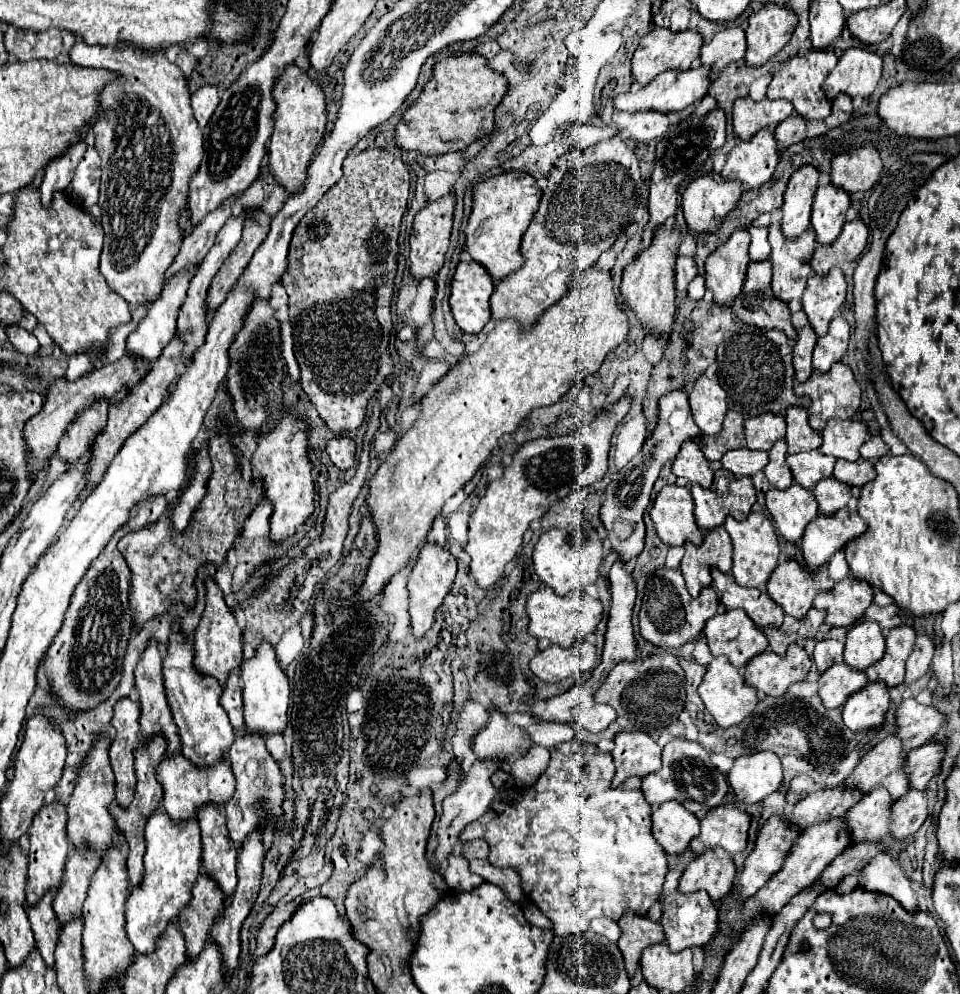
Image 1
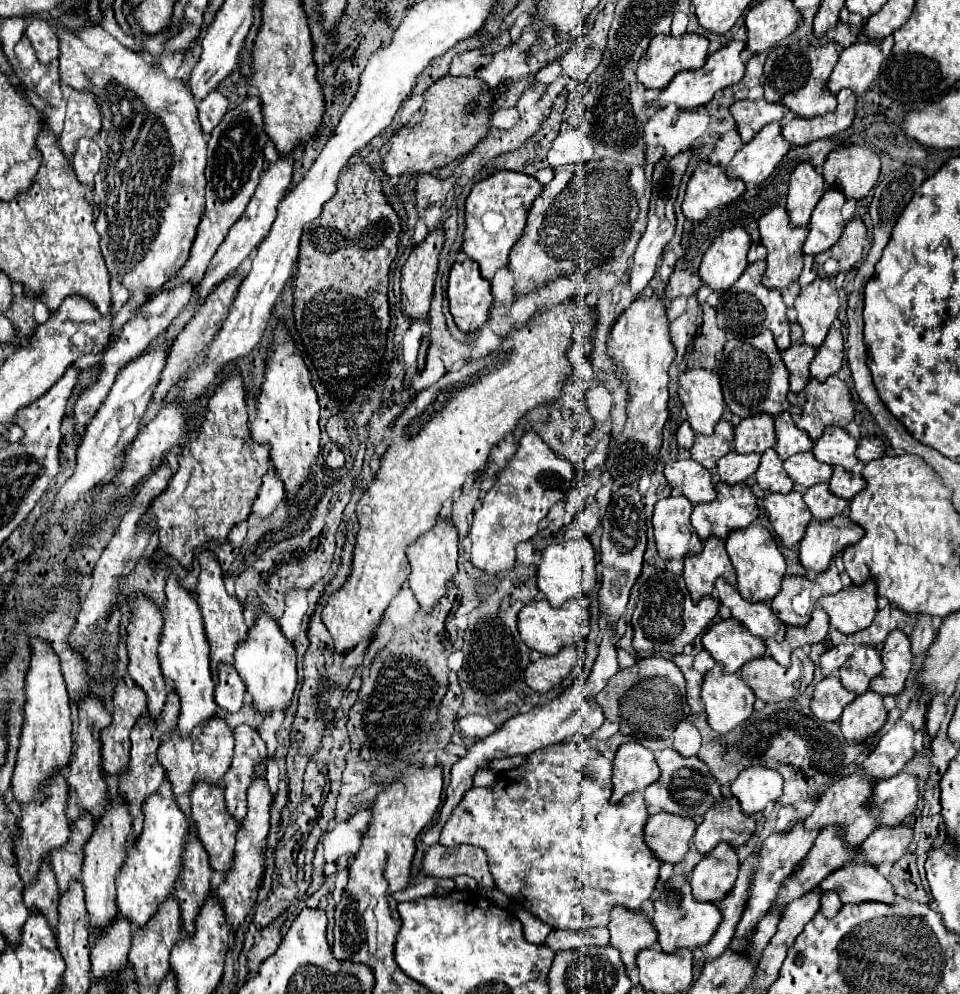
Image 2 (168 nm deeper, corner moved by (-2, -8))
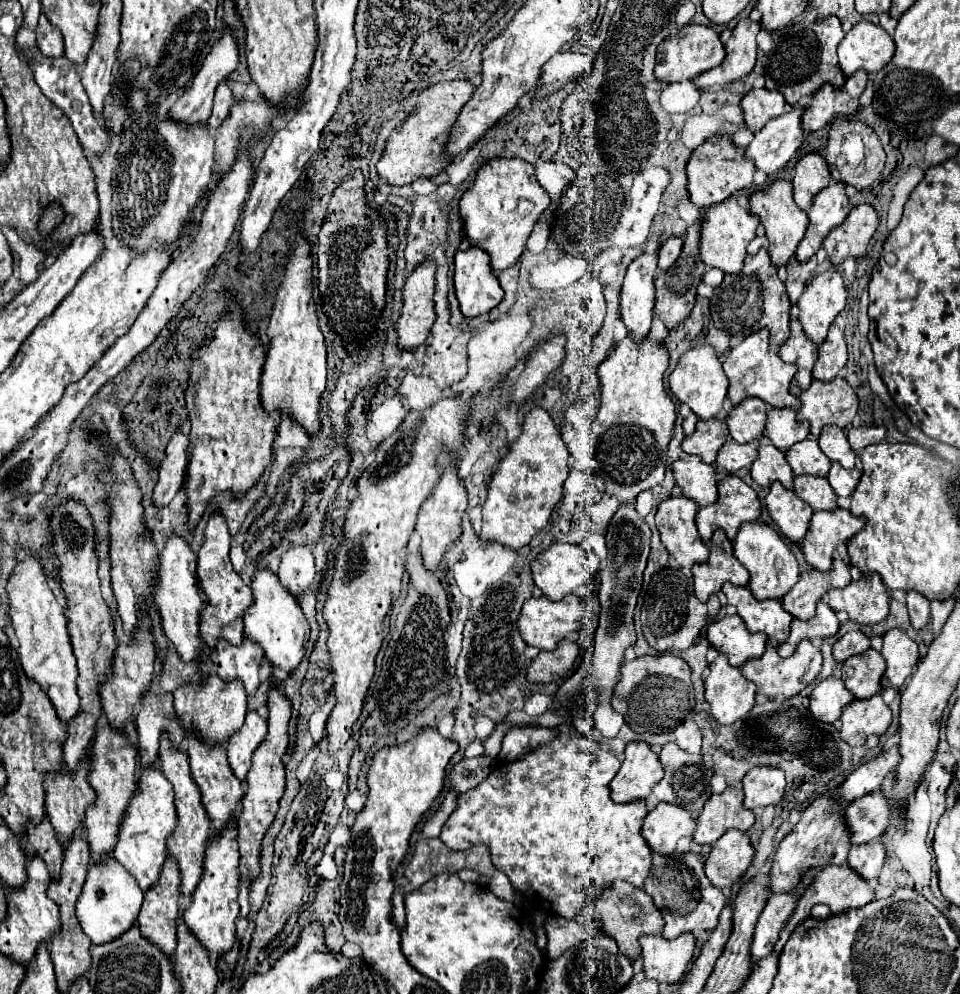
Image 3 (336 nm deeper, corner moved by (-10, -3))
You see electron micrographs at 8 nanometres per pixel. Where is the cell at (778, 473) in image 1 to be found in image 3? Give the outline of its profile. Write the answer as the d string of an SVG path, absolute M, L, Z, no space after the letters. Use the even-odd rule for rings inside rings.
M768 441L760 445L758 459L752 463L750 471L752 471L752 479L762 487L772 485L772 481L780 481L786 489L792 489L792 481L794 481L792 467L788 465L784 453Z

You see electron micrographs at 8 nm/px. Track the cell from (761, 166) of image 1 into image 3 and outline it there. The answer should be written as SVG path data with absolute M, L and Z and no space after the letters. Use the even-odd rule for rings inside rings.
M806 101L796 103L792 111L776 119L770 119L754 135L752 143L746 147L746 157L754 161L758 169L762 169L768 175L774 175L800 149L804 139L804 131L800 123L804 107L806 107Z

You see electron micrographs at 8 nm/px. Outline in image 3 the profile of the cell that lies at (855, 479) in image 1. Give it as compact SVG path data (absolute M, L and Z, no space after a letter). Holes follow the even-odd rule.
M832 461L828 481L830 481L830 485L832 485L832 489L836 491L838 497L850 497L856 489L860 477L862 477L860 463L854 469L844 469L842 465L836 465L836 461Z

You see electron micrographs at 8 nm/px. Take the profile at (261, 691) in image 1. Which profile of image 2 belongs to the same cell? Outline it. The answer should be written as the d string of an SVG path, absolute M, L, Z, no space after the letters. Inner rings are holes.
M258 614L248 630L246 640L236 646L234 666L244 678L246 690L252 696L252 704L258 712L270 714L276 710L286 710L290 706L296 688L296 652L294 644L282 634L278 622L270 614Z

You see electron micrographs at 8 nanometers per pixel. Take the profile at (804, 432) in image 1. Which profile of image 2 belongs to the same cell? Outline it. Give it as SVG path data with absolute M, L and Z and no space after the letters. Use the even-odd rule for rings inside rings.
M788 412L774 416L774 430L776 430L774 450L782 460L790 458L796 452L812 450L812 446L814 446L814 442L808 438L808 432L796 428L796 424Z

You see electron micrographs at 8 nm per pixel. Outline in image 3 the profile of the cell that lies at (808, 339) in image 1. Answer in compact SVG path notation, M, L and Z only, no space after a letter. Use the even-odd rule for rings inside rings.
M798 319L790 321L790 339L780 347L780 357L786 363L794 363L798 373L794 375L800 389L808 389L812 383L812 369L818 357L818 345L810 341Z

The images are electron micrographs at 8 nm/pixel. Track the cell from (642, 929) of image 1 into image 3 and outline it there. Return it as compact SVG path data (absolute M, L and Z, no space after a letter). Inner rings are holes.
M614 881L610 889L606 889L594 905L594 911L598 915L598 921L602 921L602 931L606 935L610 935L612 939L616 939L618 949L630 957L632 961L640 957L640 943L638 937L642 935L660 935L662 927L664 927L664 919L662 913L658 911L658 907L654 905L652 897L644 893L644 889L634 887L632 883L626 881Z

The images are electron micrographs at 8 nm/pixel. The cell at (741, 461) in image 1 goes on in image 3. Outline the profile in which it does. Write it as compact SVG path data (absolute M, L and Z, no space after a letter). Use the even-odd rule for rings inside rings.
M728 441L720 451L716 459L716 471L720 477L726 477L730 473L736 473L738 469L750 467L752 461L756 461L756 449L760 447L758 441L740 445L736 441Z

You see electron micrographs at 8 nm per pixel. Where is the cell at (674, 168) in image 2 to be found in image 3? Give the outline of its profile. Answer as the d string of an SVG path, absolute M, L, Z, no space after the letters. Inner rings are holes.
M642 253L630 263L624 277L620 311L628 333L636 339L642 339L650 331L654 307L654 271L658 267L656 261L656 253Z

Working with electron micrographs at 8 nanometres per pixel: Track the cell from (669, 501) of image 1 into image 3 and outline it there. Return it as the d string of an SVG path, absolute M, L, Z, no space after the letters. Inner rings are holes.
M684 495L668 497L658 505L656 527L660 531L662 545L680 567L708 561L708 547L696 529L696 513L698 505Z

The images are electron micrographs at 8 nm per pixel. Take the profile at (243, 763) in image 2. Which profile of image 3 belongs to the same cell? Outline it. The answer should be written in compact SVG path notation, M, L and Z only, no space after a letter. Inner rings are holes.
M250 711L246 715L246 723L242 725L242 729L230 737L230 741L226 745L228 763L240 781L246 781L252 755L254 755L256 747L264 741L266 733L268 733L266 721L256 711Z

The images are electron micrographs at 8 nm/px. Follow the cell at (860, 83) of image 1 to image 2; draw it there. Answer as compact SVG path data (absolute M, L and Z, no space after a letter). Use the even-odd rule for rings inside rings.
M854 42L840 52L828 86L834 94L838 94L842 88L850 88L858 96L880 74L882 60L884 56L876 42Z

